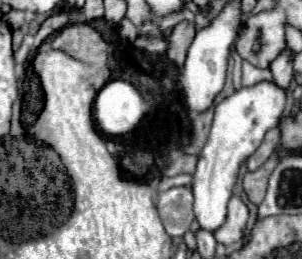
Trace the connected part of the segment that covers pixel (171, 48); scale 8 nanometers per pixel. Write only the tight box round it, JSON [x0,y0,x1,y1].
[165,21,195,67]

